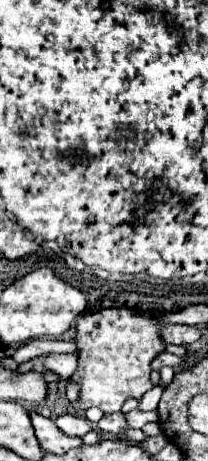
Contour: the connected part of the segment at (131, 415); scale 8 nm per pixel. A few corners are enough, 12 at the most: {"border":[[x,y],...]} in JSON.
{"border":[[132,410],[126,414],[130,428],[158,422],[158,412]]}

